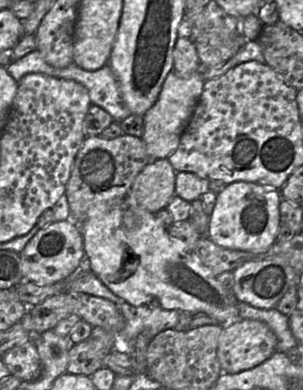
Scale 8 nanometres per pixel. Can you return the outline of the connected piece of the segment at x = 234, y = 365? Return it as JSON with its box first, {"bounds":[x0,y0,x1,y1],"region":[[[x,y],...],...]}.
{"bounds":[217,318,277,373],"region":[[[240,318],[223,326],[218,340],[217,357],[226,373],[253,368],[276,352],[277,338],[263,322]]]}

